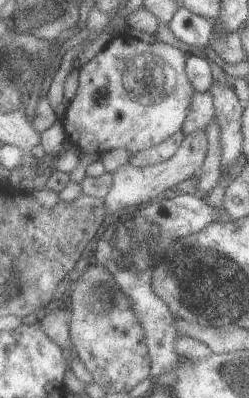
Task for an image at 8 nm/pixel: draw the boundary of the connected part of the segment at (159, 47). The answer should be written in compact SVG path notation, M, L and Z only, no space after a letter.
M117 35L85 68L80 76L77 70L70 73L75 61L75 49L70 49L53 77L47 100L54 110L65 103L68 108L63 121L67 139L89 153L113 152L125 148L132 153L149 150L183 131L199 90L189 77L187 53L171 44L148 44L129 35Z

